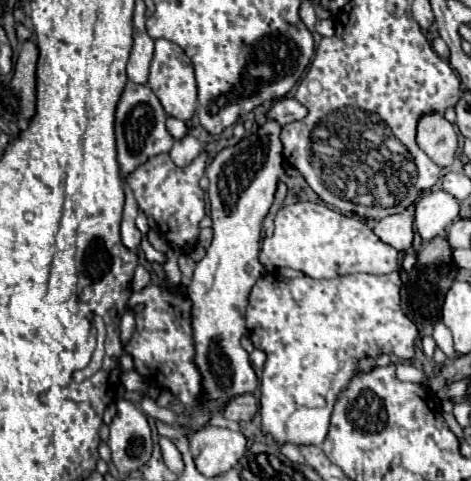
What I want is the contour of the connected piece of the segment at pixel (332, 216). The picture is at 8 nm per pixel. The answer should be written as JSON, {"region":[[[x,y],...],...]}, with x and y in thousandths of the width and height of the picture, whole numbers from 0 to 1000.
{"region":[[[690,422],[605,426],[584,451],[584,484],[554,509],[550,543],[575,555],[618,555],[665,580],[707,580],[741,568],[830,568],[847,559],[847,522],[805,493],[754,447],[728,447]]]}

